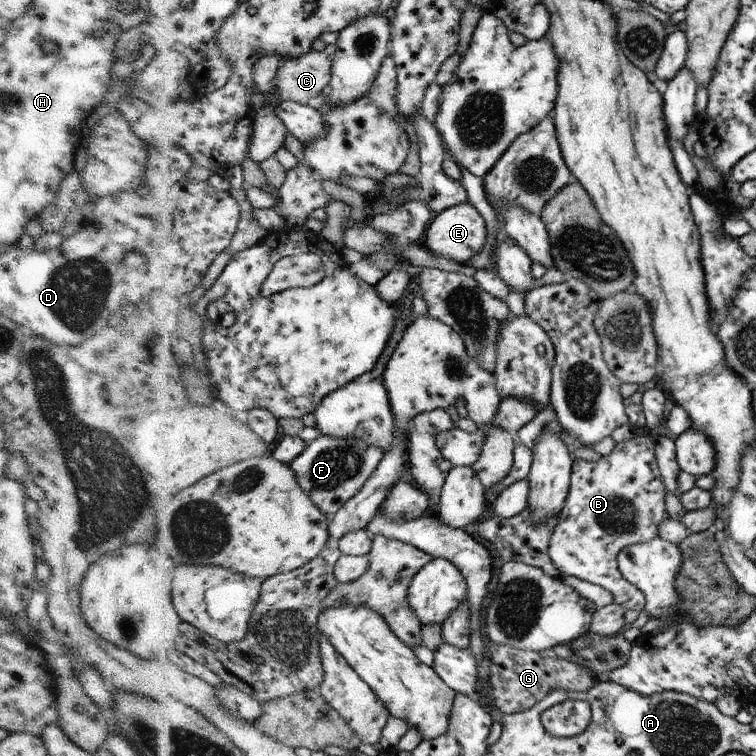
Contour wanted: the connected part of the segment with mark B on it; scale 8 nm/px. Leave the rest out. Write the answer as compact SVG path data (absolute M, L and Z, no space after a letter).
M634 435L631 439L616 443L609 456L601 456L596 462L574 458L571 473L570 494L554 523L552 533L552 562L560 575L575 576L583 581L598 584L615 595L615 603L625 610L644 609L644 593L624 578L619 570L619 554L627 546L648 542L658 537L658 526L666 518L664 508L664 482L654 458L654 442L648 436Z

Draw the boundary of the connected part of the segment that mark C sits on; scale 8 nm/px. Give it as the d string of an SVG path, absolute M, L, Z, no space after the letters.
M312 51L304 58L288 58L283 61L280 69L279 88L275 90L274 96L277 99L299 102L300 104L315 104L330 89L333 81L333 55L328 52Z

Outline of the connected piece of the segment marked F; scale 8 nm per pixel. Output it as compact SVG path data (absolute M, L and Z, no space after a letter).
M322 435L308 445L306 452L292 462L300 484L312 495L316 506L333 521L340 512L371 480L382 464L386 453L380 446L372 446L360 438L336 438Z

